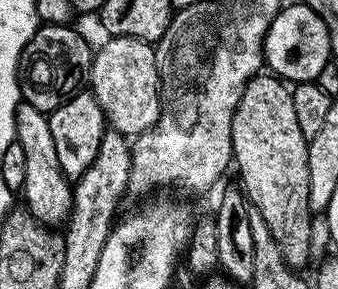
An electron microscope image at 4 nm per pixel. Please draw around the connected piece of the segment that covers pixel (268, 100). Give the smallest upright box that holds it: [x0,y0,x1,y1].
[232,73,314,269]

